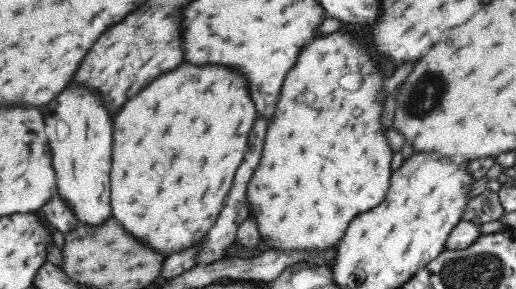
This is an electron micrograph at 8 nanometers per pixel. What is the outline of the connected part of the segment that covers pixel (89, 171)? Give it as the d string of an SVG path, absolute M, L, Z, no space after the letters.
M66 89L44 113L46 133L52 149L57 196L63 199L80 225L98 227L110 215L110 161L112 161L112 119L101 98L92 91Z

